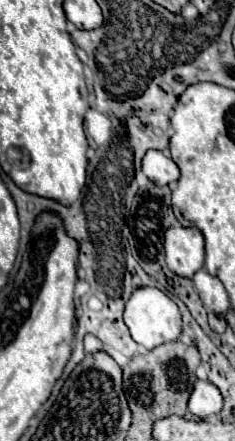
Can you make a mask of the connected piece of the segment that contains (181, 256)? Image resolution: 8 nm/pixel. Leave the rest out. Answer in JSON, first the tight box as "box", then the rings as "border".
{"box":[165,227,205,277],"border":[[[169,227],[165,231],[165,259],[177,275],[193,277],[205,259],[203,233],[195,227]]]}

